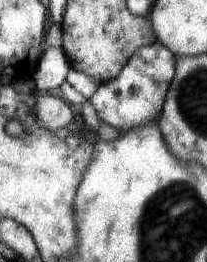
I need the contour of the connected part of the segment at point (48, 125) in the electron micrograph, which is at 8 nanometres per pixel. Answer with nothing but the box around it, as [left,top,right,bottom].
[35,93,77,133]

